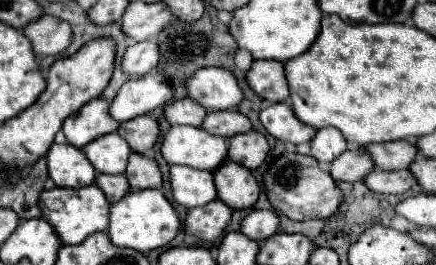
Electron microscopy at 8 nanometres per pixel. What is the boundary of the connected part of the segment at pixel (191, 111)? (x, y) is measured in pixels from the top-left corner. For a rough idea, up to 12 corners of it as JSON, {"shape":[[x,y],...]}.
{"shape":[[195,99],[165,107],[171,125],[201,125],[207,109]]}

